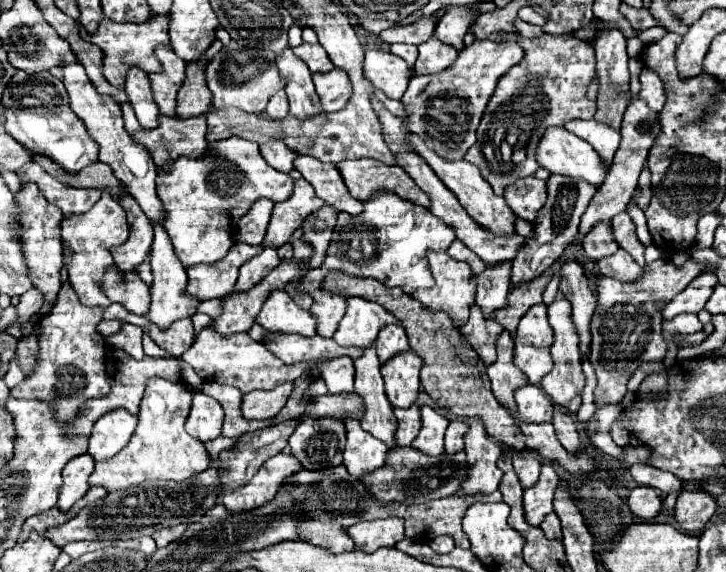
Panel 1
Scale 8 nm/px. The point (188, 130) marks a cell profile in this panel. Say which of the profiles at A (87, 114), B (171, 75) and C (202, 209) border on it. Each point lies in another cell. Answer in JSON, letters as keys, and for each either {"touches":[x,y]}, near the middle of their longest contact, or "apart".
{"A":{"touches":[146,149]},"B":{"touches":[167,115]},"C":{"touches":[193,157]}}

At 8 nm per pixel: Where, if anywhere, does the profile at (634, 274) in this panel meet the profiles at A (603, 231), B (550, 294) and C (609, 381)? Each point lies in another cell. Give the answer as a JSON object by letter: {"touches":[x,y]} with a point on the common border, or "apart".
{"A":{"touches":[608,256]},"B":"apart","C":{"touches":[623,281]}}

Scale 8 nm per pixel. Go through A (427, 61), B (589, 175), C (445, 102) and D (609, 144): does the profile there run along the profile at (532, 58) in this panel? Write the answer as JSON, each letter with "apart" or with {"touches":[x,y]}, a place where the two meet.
{"A":"apart","B":{"touches":[539,142]},"C":{"touches":[493,93]},"D":{"touches":[579,119]}}

